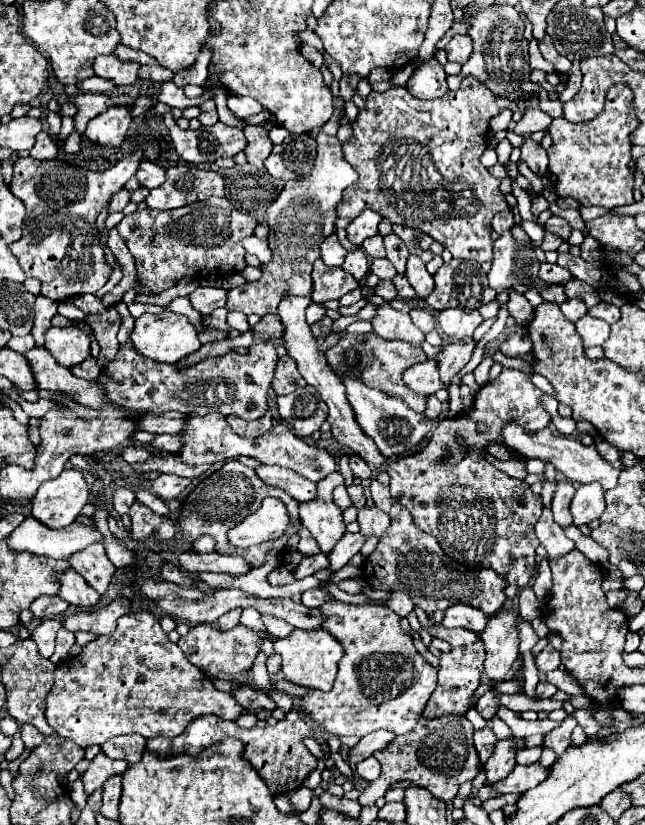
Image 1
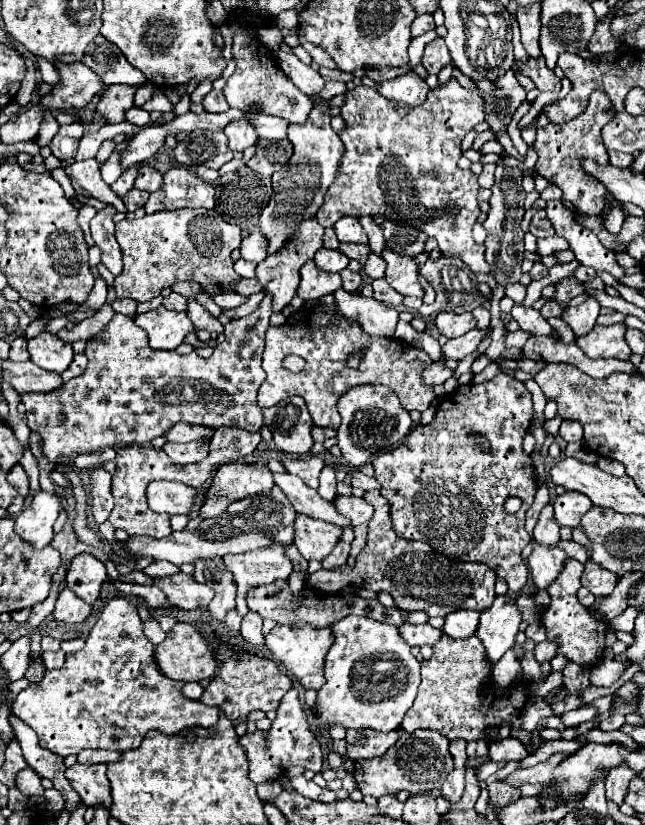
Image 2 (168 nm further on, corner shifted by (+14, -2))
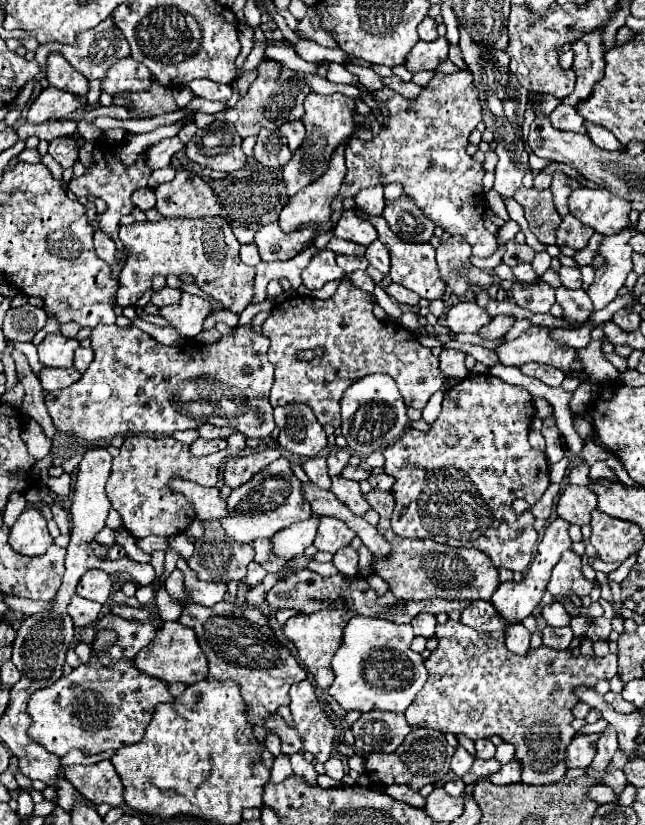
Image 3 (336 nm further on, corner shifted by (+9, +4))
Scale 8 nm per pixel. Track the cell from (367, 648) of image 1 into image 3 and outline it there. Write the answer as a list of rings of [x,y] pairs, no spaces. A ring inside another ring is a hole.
[[[360,614],[352,616],[344,628],[342,644],[332,658],[336,678],[328,694],[344,710],[404,712],[428,680],[422,656],[410,650],[412,640],[414,630],[410,624],[390,624],[390,620]]]

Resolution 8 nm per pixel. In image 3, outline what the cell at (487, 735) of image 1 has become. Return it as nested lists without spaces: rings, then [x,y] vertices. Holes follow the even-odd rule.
[[[476,740],[476,756],[478,758],[494,758],[496,746],[490,740]]]

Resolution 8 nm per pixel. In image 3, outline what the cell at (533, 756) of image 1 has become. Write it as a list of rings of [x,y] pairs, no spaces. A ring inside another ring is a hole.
[[[476,758],[474,760],[474,764],[472,764],[472,768],[470,768],[470,772],[466,772],[466,776],[462,778],[466,784],[472,784],[474,780],[478,780],[480,776],[490,776],[490,774],[494,774],[494,772],[498,772],[500,770],[500,764],[498,764],[498,760],[494,760],[494,758],[490,758],[490,760],[480,760],[480,758]]]

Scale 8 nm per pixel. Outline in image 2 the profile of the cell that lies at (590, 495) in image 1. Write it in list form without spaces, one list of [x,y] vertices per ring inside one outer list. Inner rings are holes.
[[[565,492],[555,498],[553,508],[555,508],[555,520],[559,526],[569,526],[575,528],[581,522],[581,516],[591,508],[593,504],[589,498],[581,492]]]

